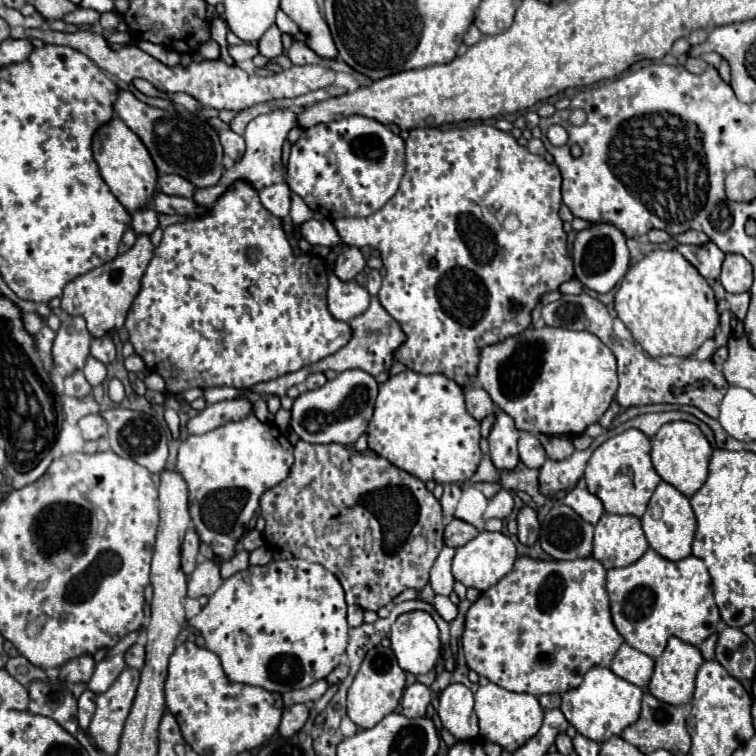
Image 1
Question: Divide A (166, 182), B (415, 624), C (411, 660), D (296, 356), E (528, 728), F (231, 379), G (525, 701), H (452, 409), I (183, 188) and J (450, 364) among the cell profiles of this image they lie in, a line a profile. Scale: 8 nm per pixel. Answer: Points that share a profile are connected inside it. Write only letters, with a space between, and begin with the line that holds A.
A I
B C
D F
E G
H
J

